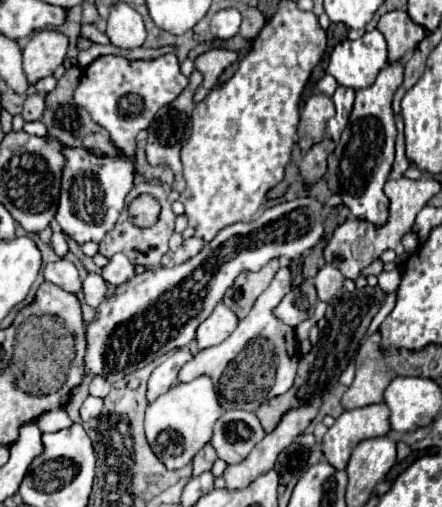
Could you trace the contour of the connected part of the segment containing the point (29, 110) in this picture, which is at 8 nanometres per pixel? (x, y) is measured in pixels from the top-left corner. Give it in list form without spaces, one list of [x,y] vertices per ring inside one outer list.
[[[35,93],[35,95],[29,95],[25,99],[21,115],[25,121],[39,121],[43,117],[43,111],[45,111],[45,97]]]

